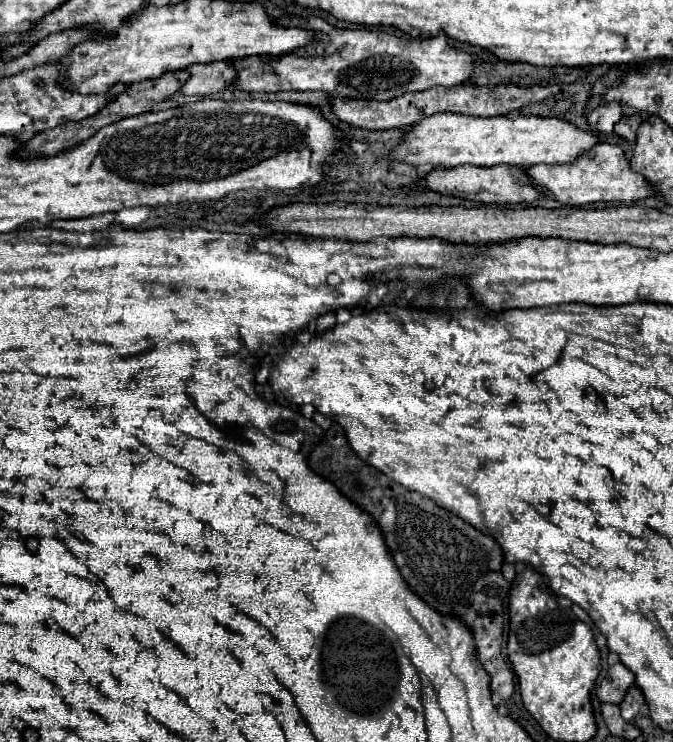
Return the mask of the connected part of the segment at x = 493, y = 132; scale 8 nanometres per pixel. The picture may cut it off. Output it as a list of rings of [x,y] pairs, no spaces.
[[[441,112],[433,114],[407,134],[405,144],[393,152],[391,158],[403,160],[415,166],[441,166],[453,168],[459,164],[473,166],[497,166],[511,164],[529,168],[535,164],[565,164],[573,162],[583,152],[591,150],[599,138],[581,130],[571,122],[559,118],[539,118],[539,116],[493,116],[493,118],[477,118],[469,114]]]

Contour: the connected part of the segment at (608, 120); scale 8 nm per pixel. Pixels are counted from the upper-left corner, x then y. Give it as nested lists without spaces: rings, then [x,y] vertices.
[[[605,102],[605,104],[599,104],[597,108],[593,108],[593,110],[589,112],[587,122],[589,122],[597,132],[611,134],[611,132],[613,132],[613,126],[619,122],[621,116],[623,116],[621,102]]]

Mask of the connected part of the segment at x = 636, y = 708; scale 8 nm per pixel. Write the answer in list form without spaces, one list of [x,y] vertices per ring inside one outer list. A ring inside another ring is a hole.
[[[631,686],[631,690],[627,690],[623,702],[619,704],[623,720],[625,722],[631,722],[643,710],[643,706],[645,706],[645,698],[643,698],[641,690],[637,686]]]

